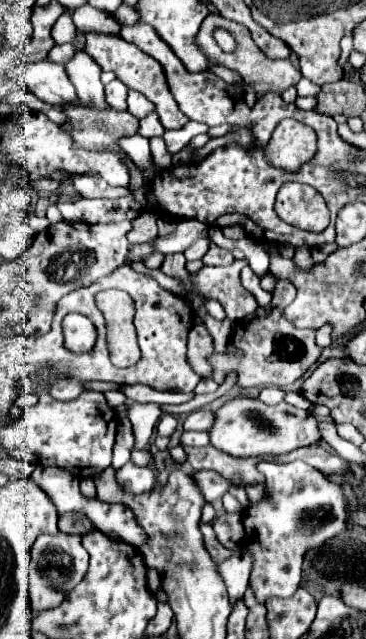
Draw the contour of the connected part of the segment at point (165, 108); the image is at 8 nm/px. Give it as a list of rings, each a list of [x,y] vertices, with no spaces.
[[[87,33],[85,51],[95,59],[95,63],[103,71],[113,71],[117,75],[117,79],[121,79],[129,89],[135,89],[135,91],[143,93],[151,103],[155,103],[155,111],[159,113],[159,119],[161,119],[163,127],[179,129],[187,123],[187,117],[179,111],[175,99],[169,95],[165,73],[163,73],[163,67],[157,59],[153,59],[151,55],[137,49],[137,45],[127,43],[119,35],[105,35],[105,33]]]

